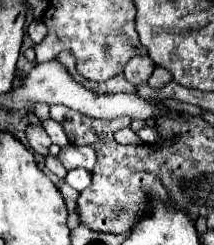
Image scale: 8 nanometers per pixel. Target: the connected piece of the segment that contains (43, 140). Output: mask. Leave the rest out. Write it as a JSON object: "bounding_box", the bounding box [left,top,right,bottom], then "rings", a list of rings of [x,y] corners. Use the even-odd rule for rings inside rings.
{"bounding_box":[26,124,52,156],"rings":[[[36,124],[28,126],[28,130],[26,130],[26,138],[28,138],[30,148],[32,148],[36,154],[48,156],[48,148],[50,148],[52,142],[50,142],[50,138],[48,138],[48,134],[44,132],[42,126],[36,126]]]}

